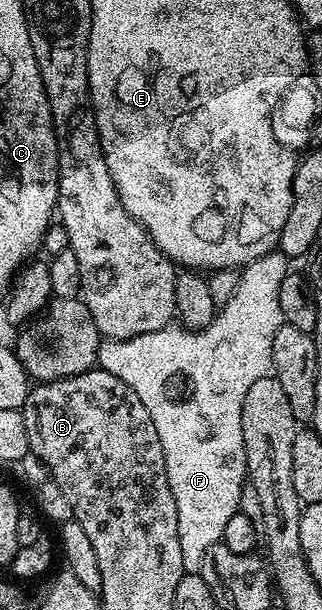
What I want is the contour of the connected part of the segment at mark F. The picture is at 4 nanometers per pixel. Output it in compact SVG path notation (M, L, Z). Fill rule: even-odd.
M279 249L271 250L240 270L234 296L230 296L225 306L219 307L215 320L204 330L190 330L173 324L165 330L136 334L132 338L110 338L101 341L98 348L96 361L99 369L110 372L110 376L118 376L127 386L134 388L134 392L138 392L138 400L142 400L146 412L150 412L150 420L154 420L154 429L158 431L158 440L162 440L166 476L178 508L178 544L182 544L185 571L199 571L206 552L220 541L230 516L239 511L242 488L248 476L246 448L242 440L242 404L254 380L262 380L273 373L274 332L285 325L282 304L278 304L278 290L289 272L290 259ZM172 374L185 374L192 385L185 402L168 398L168 381Z

